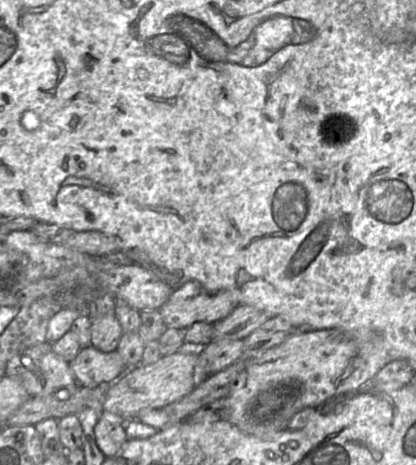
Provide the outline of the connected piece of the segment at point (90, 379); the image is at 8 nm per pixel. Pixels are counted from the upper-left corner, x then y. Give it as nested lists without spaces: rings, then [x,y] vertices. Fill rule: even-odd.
[[[92,345],[83,347],[69,365],[78,384],[88,388],[109,386],[128,369],[117,350],[106,353]]]

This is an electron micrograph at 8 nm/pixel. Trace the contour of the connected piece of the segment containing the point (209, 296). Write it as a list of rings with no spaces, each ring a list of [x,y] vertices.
[[[192,280],[174,288],[158,311],[167,328],[187,329],[196,322],[214,324],[238,305],[231,291],[211,292]]]

